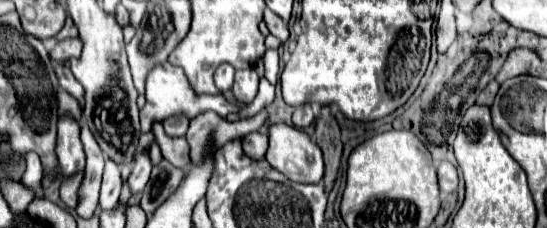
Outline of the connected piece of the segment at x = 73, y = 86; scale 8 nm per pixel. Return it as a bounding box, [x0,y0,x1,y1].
[56,65,84,109]

